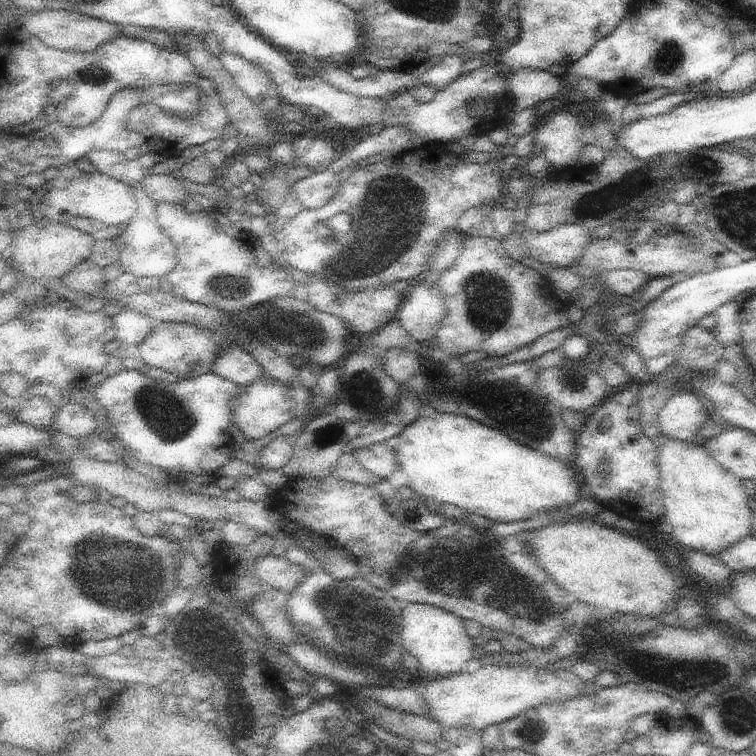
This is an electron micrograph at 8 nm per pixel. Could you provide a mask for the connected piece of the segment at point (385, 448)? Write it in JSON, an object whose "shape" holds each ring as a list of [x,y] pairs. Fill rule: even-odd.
{"shape":[[[386,443],[369,444],[367,447],[358,449],[353,455],[368,472],[380,478],[389,479],[399,468],[394,449]]]}

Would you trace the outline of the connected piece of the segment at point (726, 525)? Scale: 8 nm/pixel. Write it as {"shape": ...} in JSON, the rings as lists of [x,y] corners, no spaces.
{"shape":[[[661,435],[659,444],[659,488],[663,494],[663,506],[666,520],[671,524],[671,541],[678,546],[688,547],[706,554],[716,555],[736,541],[752,534],[753,511],[748,507],[749,495],[744,491],[744,481],[734,473],[726,471],[723,466],[708,452],[703,444],[683,441]]]}

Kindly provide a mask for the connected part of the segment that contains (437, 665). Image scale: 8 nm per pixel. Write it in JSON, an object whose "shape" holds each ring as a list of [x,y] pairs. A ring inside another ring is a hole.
{"shape":[[[407,603],[402,611],[401,641],[406,654],[419,660],[424,674],[432,672],[438,677],[466,672],[476,644],[466,632],[464,621],[453,612],[428,603]]]}

